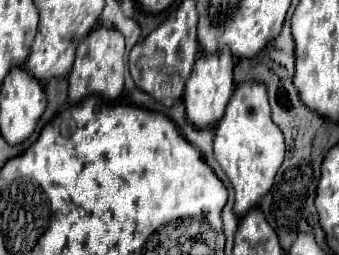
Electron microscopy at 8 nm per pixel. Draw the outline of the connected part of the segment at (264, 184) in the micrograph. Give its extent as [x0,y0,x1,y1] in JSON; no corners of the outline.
[215,83,285,217]

